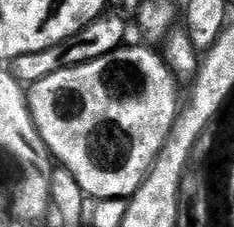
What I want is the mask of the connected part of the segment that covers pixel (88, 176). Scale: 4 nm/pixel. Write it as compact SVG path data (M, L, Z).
M122 45L119 50L95 61L51 73L51 77L43 77L43 81L32 84L27 91L29 112L47 145L49 155L56 162L57 159L61 162L58 164L69 171L75 181L79 181L86 196L93 201L132 199L141 182L149 176L149 168L157 160L157 154L165 148L165 143L173 134L173 123L179 112L179 89L175 83L149 83L162 56L149 52L152 50L145 45L129 46Z

